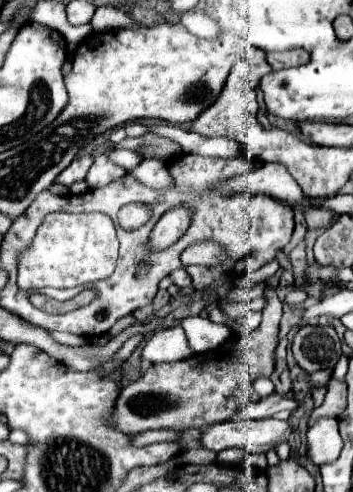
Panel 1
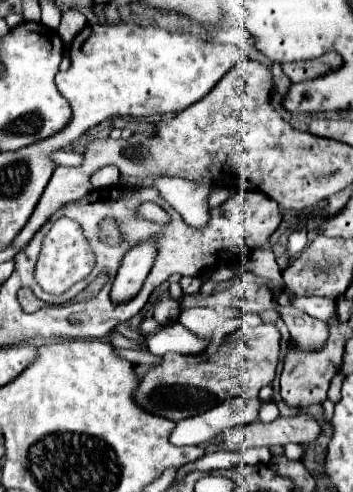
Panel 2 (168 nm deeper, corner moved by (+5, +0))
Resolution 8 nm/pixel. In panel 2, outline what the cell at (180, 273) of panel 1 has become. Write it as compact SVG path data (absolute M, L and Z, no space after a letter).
M181 277L179 283L181 283L183 293L197 293L201 283L203 283L203 279L201 277Z

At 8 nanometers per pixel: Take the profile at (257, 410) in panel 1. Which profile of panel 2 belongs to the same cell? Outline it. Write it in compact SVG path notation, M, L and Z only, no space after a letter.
M233 397L223 401L215 409L209 409L197 417L189 417L179 421L171 433L173 445L201 445L211 441L223 429L253 423L259 417L259 409L263 407L263 399L247 399L247 397Z

